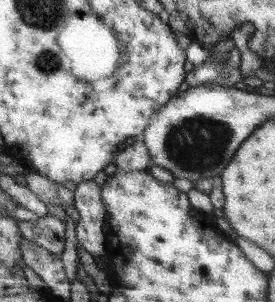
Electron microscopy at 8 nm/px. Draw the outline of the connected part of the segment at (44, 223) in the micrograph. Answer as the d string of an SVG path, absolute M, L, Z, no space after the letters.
M41 219L34 221L17 221L18 229L24 238L34 241L54 255L62 255L66 239L66 225L60 219Z

